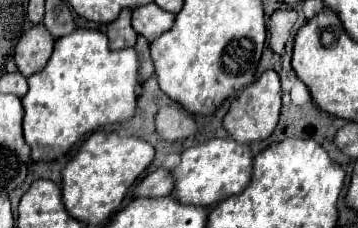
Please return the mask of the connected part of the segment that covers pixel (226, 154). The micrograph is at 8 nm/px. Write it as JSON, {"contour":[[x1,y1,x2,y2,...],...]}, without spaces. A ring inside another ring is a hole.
{"contour":[[211,139,197,147,189,147,181,153,181,163,171,169,175,179,175,195,179,203,199,203,199,207,211,207,231,195,241,193,251,179,251,147,233,139]]}

